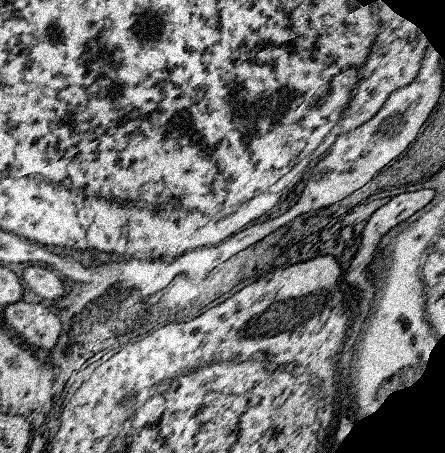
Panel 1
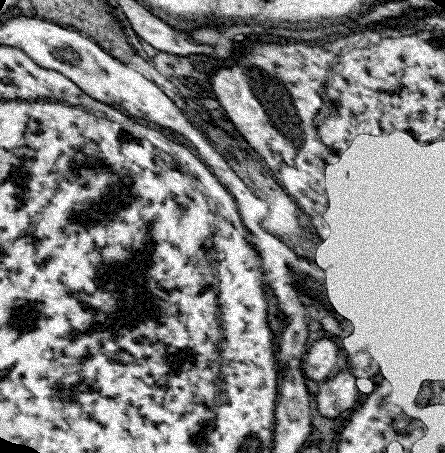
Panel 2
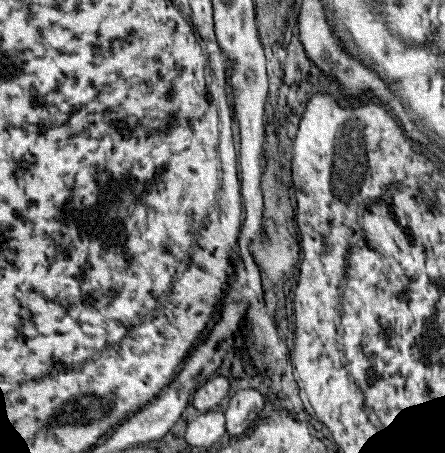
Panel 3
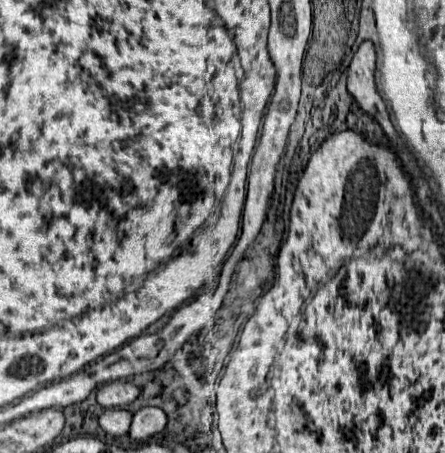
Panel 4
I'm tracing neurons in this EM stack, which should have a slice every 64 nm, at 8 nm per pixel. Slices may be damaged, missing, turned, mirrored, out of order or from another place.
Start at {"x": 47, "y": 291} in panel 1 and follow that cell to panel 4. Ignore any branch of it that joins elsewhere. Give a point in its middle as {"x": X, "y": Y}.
{"x": 116, "y": 394}

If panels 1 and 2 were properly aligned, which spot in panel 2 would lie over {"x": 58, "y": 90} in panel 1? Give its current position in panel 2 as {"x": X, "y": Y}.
{"x": 117, "y": 378}

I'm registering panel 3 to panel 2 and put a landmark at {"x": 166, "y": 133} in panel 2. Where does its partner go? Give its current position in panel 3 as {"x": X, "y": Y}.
{"x": 232, "y": 120}

